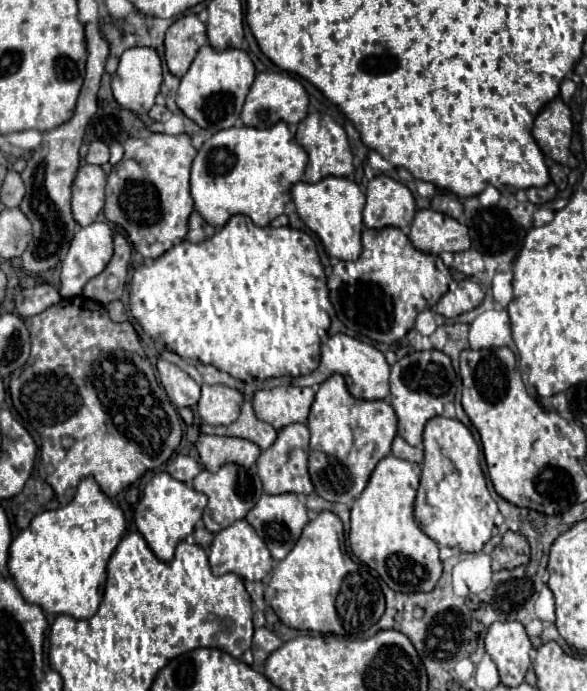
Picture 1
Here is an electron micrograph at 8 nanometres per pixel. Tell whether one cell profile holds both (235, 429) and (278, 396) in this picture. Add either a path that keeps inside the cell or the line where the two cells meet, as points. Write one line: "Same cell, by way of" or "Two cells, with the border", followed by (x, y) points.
Two cells, with the border (249, 398), (256, 417), (260, 421), (264, 421), (264, 423), (269, 423), (278, 431)

